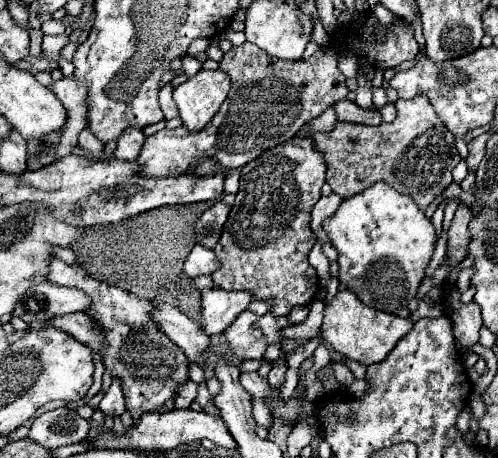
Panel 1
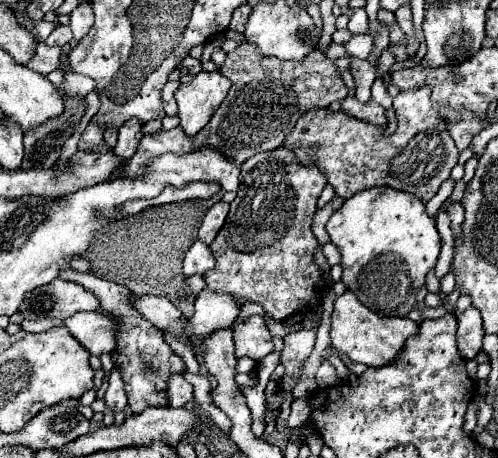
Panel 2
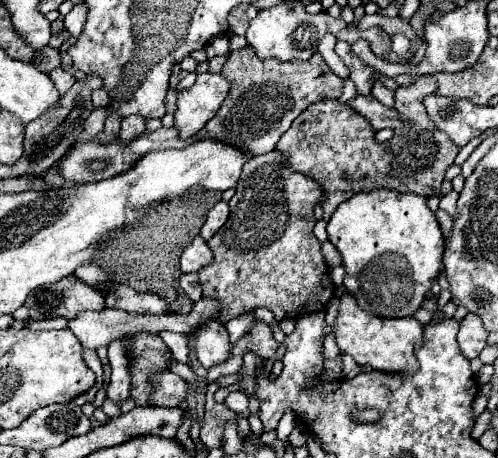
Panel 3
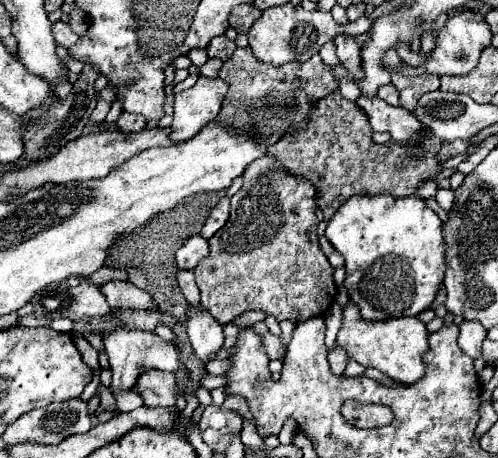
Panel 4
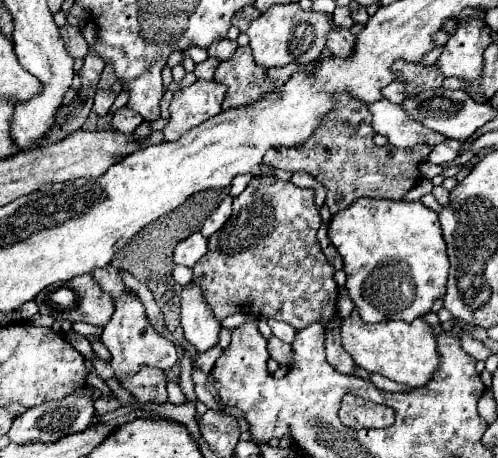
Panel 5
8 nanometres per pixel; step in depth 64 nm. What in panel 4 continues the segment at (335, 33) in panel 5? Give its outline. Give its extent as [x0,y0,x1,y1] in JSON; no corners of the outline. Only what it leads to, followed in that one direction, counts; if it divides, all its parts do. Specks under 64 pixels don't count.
[334,34,360,72]

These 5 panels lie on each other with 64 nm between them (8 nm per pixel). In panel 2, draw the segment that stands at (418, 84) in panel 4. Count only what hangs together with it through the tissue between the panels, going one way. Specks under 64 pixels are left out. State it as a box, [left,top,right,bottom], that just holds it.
[284,86,460,202]

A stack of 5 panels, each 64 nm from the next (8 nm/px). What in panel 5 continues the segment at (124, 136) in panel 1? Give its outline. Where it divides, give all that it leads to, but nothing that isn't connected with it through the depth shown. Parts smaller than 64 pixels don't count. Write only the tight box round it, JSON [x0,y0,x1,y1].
[112,106,144,134]

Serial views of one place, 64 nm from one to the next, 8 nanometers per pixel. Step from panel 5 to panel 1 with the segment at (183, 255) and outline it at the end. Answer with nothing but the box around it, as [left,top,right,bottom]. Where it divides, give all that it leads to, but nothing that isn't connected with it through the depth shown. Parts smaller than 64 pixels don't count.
[184,244,220,278]

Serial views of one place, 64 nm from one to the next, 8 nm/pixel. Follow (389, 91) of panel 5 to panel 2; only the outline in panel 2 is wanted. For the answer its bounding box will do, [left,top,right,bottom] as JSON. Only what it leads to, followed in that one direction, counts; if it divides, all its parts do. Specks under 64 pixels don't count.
[372,78,392,108]

